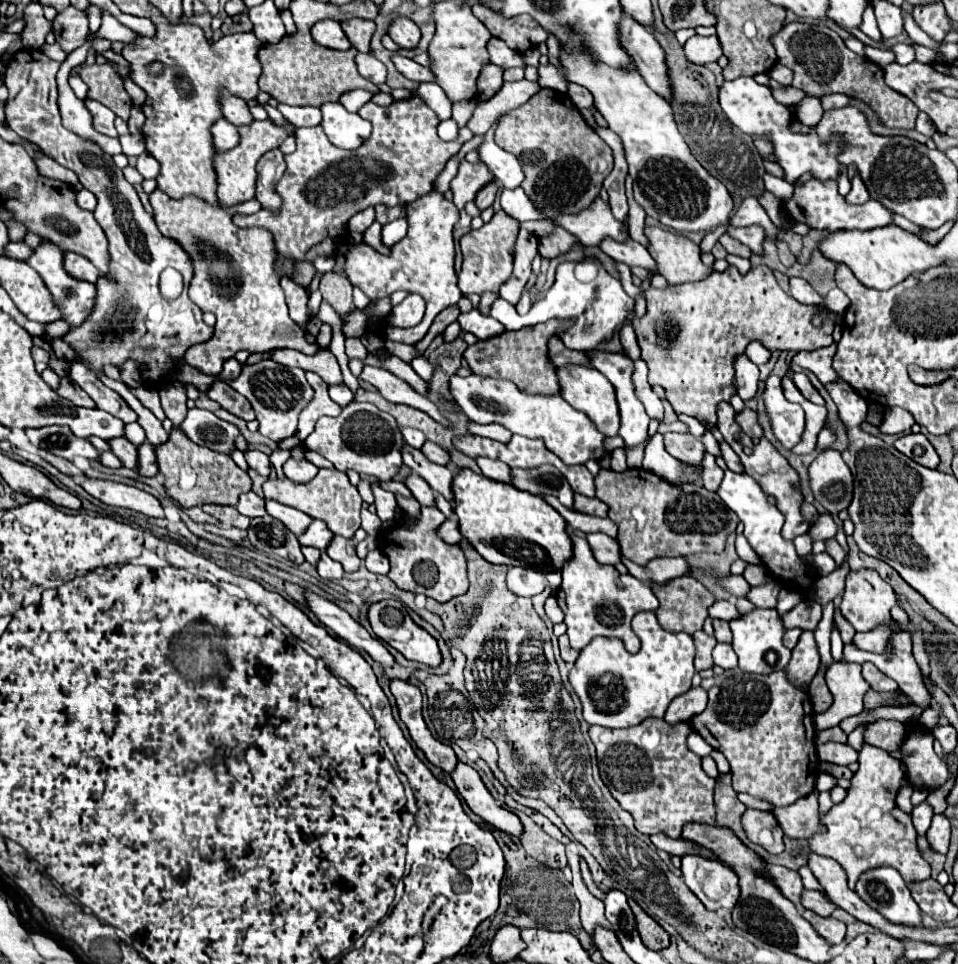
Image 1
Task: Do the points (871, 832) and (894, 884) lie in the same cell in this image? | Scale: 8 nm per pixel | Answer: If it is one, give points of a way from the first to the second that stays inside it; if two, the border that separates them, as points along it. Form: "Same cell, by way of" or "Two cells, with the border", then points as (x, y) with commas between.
Two cells, with the border (855, 890), (858, 877), (861, 877), (862, 873), (882, 865), (889, 865), (898, 870), (907, 884)

